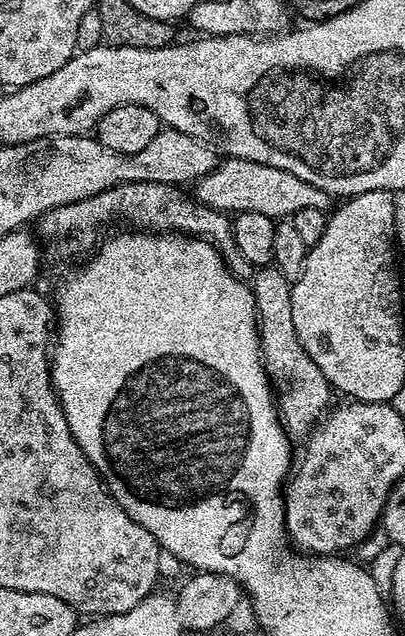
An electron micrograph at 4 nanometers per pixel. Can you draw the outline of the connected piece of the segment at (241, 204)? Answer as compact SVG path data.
M231 156L225 157L207 176L195 183L195 201L215 210L231 212L262 212L262 216L273 220L288 220L294 212L302 208L329 209L330 195L306 180L298 180L294 172L282 172L282 168L270 168L270 164L258 164L254 160L242 160Z

